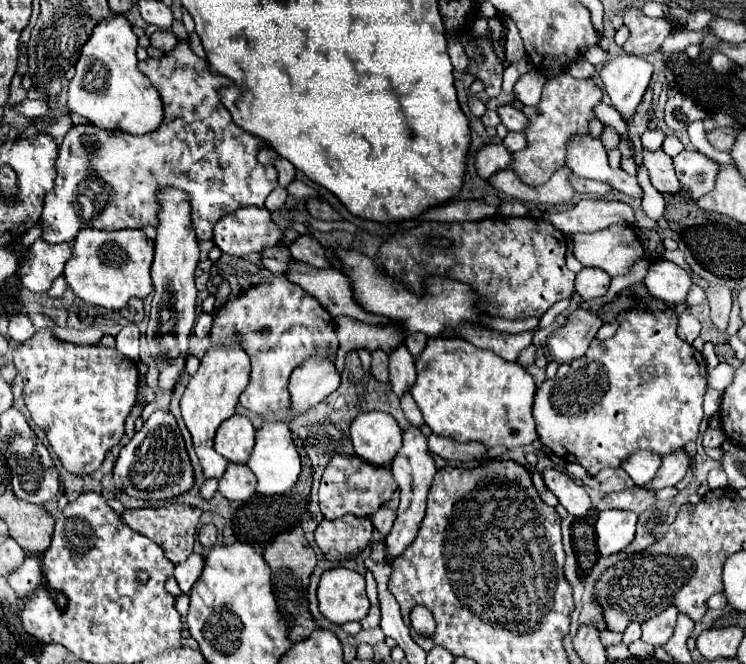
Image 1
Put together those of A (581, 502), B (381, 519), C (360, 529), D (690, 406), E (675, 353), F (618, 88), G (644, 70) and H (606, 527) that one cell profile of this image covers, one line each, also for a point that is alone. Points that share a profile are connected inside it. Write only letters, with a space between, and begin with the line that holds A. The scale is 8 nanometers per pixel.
A
B
C
D E
F G
H

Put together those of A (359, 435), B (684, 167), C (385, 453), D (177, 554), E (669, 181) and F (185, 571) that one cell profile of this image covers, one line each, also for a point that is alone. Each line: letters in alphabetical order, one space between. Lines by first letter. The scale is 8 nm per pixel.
A C
B
D
E
F

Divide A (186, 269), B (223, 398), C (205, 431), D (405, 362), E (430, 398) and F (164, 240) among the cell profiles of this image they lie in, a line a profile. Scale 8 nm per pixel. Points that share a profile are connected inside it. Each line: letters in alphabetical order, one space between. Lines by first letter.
A F
B C
D
E

